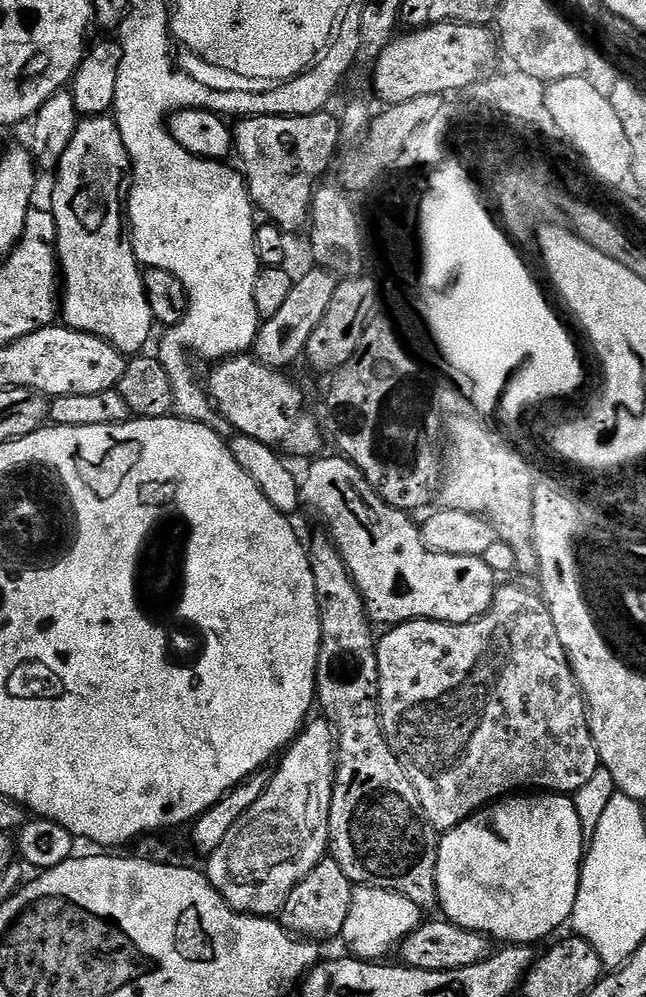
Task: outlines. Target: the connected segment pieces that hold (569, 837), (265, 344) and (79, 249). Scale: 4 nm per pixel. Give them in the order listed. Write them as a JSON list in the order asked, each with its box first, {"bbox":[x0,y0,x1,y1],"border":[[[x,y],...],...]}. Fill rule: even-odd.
[{"bbox":[436,794,586,946],"border":[[[513,794],[505,799],[497,800],[481,808],[466,822],[454,826],[449,832],[439,837],[438,858],[436,859],[436,885],[438,886],[438,908],[453,924],[462,926],[466,930],[481,932],[483,936],[493,941],[504,940],[505,945],[523,944],[525,946],[536,946],[539,940],[547,938],[551,932],[556,932],[560,927],[567,925],[572,918],[574,902],[578,898],[578,886],[580,885],[580,869],[584,867],[586,855],[586,828],[580,821],[580,812],[571,795],[568,794]]]},{"bbox":[254,266,338,370],"border":[[[317,266],[310,268],[301,280],[299,277],[293,283],[290,295],[287,296],[283,306],[278,309],[278,314],[274,314],[274,318],[263,321],[260,331],[256,334],[254,355],[267,368],[288,370],[296,359],[300,360],[305,355],[305,348],[310,342],[310,336],[322,322],[323,315],[327,313],[327,307],[334,298],[338,283],[337,277],[324,268]]]},{"bbox":[50,116,154,354],"border":[[[89,116],[81,119],[76,125],[76,133],[70,142],[70,146],[66,146],[66,154],[62,154],[60,166],[54,173],[56,179],[56,189],[52,192],[52,208],[50,207],[50,215],[52,221],[56,224],[56,254],[58,257],[58,268],[62,273],[62,320],[69,328],[73,328],[76,332],[85,332],[91,336],[101,336],[103,340],[107,340],[125,354],[140,354],[145,351],[144,343],[148,340],[148,335],[154,327],[154,319],[150,308],[150,302],[147,301],[146,290],[143,286],[142,265],[136,259],[136,251],[132,245],[131,235],[126,231],[126,185],[129,183],[132,174],[132,160],[128,157],[126,146],[122,142],[122,134],[118,130],[113,117],[107,116]]]}]

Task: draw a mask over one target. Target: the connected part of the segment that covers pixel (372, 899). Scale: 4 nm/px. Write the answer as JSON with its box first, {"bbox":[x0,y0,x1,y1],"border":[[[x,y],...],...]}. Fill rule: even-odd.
{"bbox":[342,887,422,962],"border":[[[357,887],[352,894],[350,914],[346,914],[346,926],[342,941],[351,955],[358,960],[380,962],[388,951],[395,949],[407,936],[422,923],[422,910],[410,898],[397,892],[381,888]]]}

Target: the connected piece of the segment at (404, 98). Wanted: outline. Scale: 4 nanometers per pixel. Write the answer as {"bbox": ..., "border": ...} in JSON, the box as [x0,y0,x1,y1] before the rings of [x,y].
{"bbox":[371,24,498,105],"border":[[[430,24],[427,28],[405,31],[405,36],[397,35],[393,38],[378,58],[374,71],[371,73],[372,84],[376,92],[385,101],[385,105],[410,102],[410,98],[419,96],[444,96],[448,92],[463,93],[473,83],[487,73],[487,68],[498,56],[498,40],[495,35],[488,33],[487,27],[478,24]]]}

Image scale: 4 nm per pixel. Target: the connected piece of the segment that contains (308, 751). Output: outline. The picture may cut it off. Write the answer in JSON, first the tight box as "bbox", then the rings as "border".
{"bbox":[206,718,337,917],"border":[[[312,718],[305,723],[299,736],[288,745],[283,753],[282,759],[279,761],[279,764],[281,763],[280,769],[275,769],[272,772],[272,780],[266,786],[262,798],[258,798],[258,802],[254,802],[254,806],[250,806],[250,810],[246,810],[246,814],[242,814],[242,818],[238,818],[238,822],[234,822],[234,826],[230,826],[226,838],[222,838],[222,846],[218,846],[218,850],[214,850],[212,855],[207,857],[206,875],[208,881],[214,886],[214,890],[218,890],[218,894],[222,894],[222,898],[236,912],[247,912],[250,916],[275,917],[284,909],[286,898],[290,898],[290,890],[294,890],[294,886],[298,886],[298,882],[302,882],[302,878],[306,878],[306,874],[310,874],[310,870],[314,870],[314,866],[318,866],[318,862],[325,859],[328,852],[328,823],[330,822],[330,806],[333,804],[333,783],[336,780],[337,746],[335,728],[327,719],[319,719]]]}

